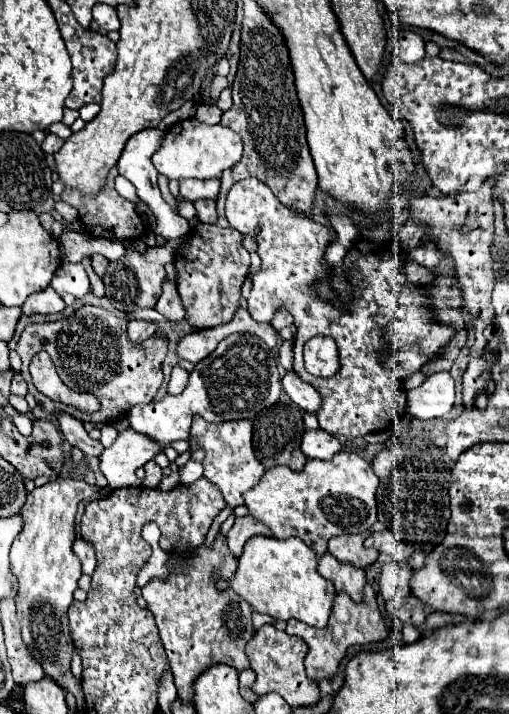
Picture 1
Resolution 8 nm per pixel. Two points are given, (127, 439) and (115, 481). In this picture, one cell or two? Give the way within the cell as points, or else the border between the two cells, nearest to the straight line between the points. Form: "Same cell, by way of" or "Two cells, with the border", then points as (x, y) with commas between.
Same cell, by way of (133, 450), (123, 470)

